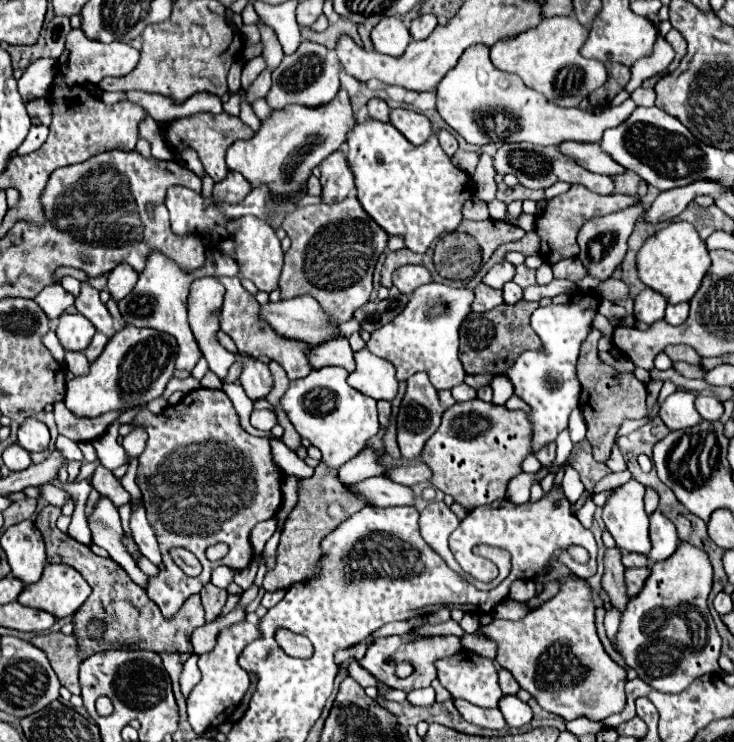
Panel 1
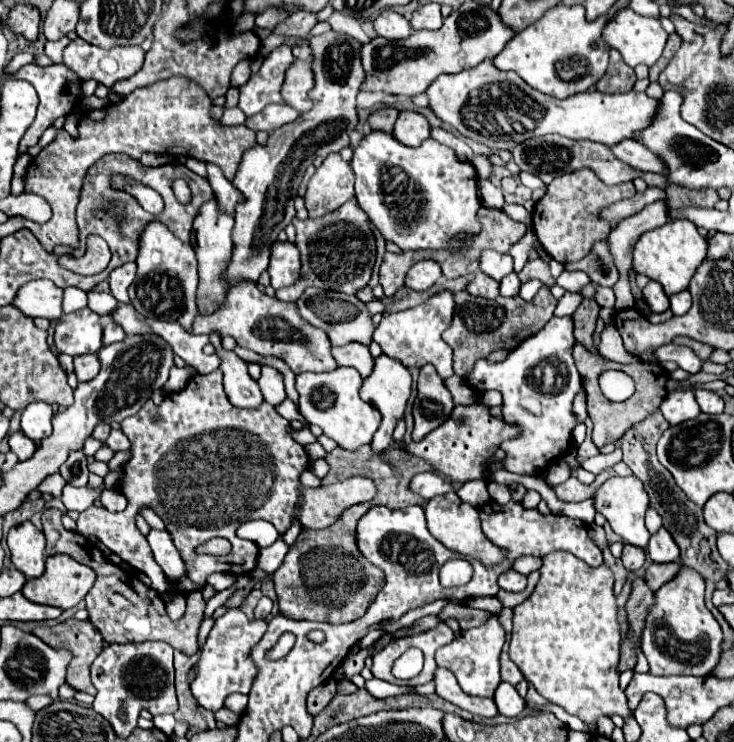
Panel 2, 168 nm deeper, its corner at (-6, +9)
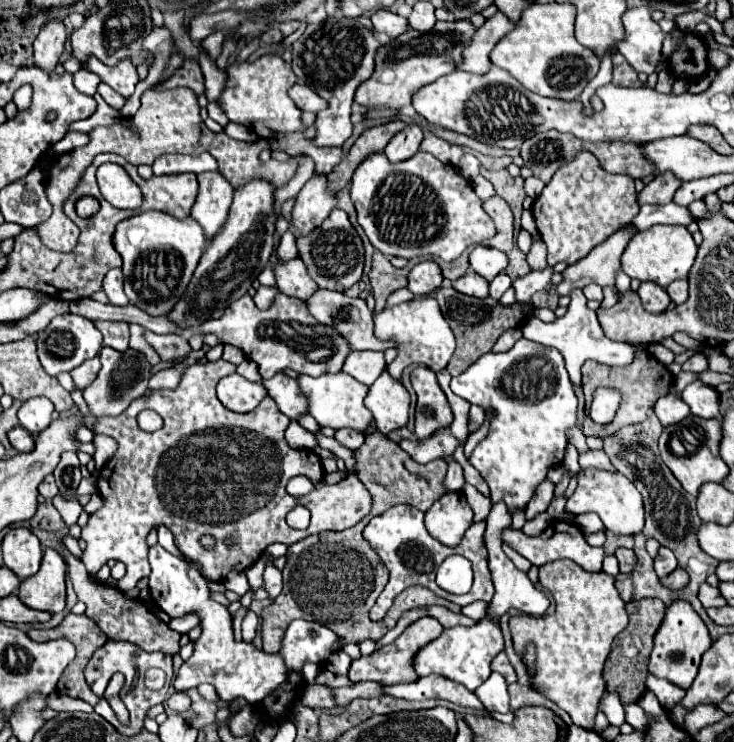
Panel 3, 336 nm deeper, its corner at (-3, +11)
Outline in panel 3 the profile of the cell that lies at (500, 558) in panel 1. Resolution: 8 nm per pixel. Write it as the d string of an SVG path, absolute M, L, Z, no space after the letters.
M447 493L433 503L425 513L427 531L447 547L459 545L463 533L469 529L473 511L463 493Z

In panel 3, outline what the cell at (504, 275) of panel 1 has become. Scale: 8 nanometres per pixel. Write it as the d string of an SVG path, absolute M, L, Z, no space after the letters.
M477 245L469 255L469 265L481 277L485 277L487 281L493 281L501 271L505 271L507 255L503 251Z

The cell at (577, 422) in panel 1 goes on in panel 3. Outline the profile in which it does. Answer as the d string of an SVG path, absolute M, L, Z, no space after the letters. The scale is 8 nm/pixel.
M569 443L567 445L567 451L565 451L565 465L567 465L567 469L569 469L569 477L573 477L581 467L579 467L579 463L577 463L577 457L579 457L579 453L577 453L577 449Z

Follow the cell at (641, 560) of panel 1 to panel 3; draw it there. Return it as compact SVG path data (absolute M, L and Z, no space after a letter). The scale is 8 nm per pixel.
M617 549L615 557L619 561L619 571L621 573L631 573L635 569L635 565L637 565L637 557L635 557L635 553L631 549Z

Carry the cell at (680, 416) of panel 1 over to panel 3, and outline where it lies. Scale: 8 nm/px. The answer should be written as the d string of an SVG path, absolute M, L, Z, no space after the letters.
M677 395L659 397L653 409L655 409L655 415L659 417L659 421L661 421L663 427L667 427L671 423L679 423L679 421L683 421L691 413L689 407Z

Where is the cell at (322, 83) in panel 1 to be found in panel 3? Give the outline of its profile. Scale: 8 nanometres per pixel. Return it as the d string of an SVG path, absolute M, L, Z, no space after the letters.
M293 85L289 89L289 97L295 101L295 105L301 111L323 111L327 107L327 101L323 97L319 97L313 89L309 89L307 85Z

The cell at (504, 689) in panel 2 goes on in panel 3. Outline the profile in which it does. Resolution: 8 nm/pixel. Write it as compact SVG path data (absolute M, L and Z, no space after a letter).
M491 673L489 679L475 689L475 695L483 703L487 711L499 711L499 713L509 713L509 693L507 693L507 683L499 673Z

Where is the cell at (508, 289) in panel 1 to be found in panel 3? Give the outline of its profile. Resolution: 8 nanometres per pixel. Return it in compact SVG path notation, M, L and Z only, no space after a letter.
M499 273L499 275L489 283L489 297L499 299L509 287L511 287L511 279L509 279L505 273Z

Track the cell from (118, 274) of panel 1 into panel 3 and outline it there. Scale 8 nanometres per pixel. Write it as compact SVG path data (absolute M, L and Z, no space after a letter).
M111 269L105 275L105 279L103 279L103 291L107 293L111 305L125 307L129 303L127 295L123 291L123 273L121 273L121 269Z

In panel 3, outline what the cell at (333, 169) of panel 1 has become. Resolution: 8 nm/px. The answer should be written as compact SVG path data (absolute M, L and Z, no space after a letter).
M313 175L299 191L297 203L291 211L291 231L295 239L305 237L311 229L319 227L337 203L337 195L329 193L327 177Z

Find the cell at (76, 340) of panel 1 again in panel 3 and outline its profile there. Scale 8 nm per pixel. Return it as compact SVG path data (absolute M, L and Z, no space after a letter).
M59 315L55 317L47 329L39 331L35 335L35 343L37 343L37 355L39 355L39 361L45 369L47 375L51 377L57 377L59 373L63 371L71 371L75 367L79 367L83 361L99 355L103 343L101 343L101 333L95 329L93 321L85 319L85 317L79 317L79 315Z

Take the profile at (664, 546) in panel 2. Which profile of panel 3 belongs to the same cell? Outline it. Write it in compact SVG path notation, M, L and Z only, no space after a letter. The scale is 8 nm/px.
M661 547L661 549L659 549L659 555L657 555L657 559L655 559L655 573L657 573L657 577L663 579L663 577L667 577L669 573L673 573L675 569L677 569L677 559L675 559L675 555L671 553L671 549Z

